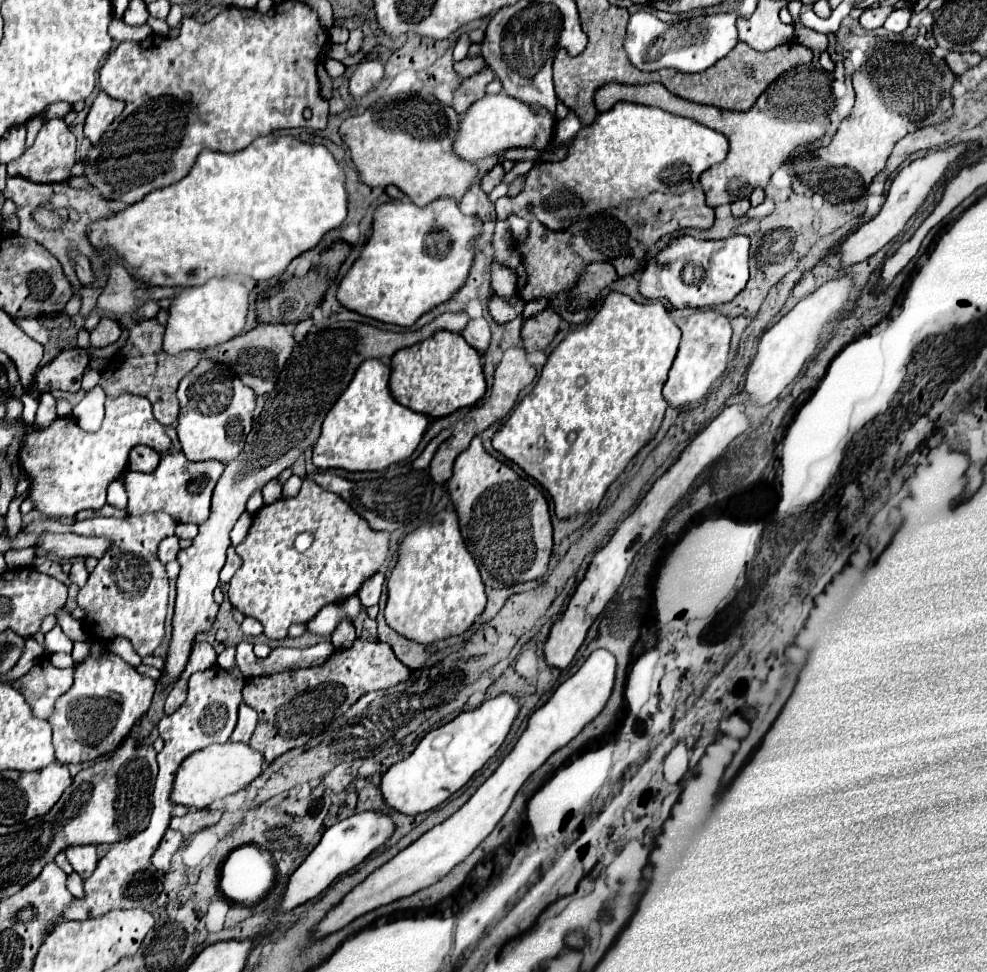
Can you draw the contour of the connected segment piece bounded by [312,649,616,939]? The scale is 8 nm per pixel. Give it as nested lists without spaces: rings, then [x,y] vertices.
[[[596,649],[584,661],[584,665],[570,679],[566,679],[538,711],[532,713],[532,717],[528,719],[528,727],[520,735],[514,749],[504,757],[500,767],[478,787],[478,791],[452,817],[432,827],[418,841],[408,845],[388,863],[370,873],[360,885],[356,885],[336,907],[332,907],[332,911],[328,911],[328,915],[320,921],[320,925],[316,925],[316,931],[312,931],[312,939],[322,939],[376,907],[388,905],[402,897],[410,897],[416,891],[434,885],[444,875],[448,875],[458,863],[462,863],[466,855],[470,855],[476,849],[476,845],[492,833],[492,829],[504,817],[524,781],[538,767],[542,767],[552,753],[570,743],[602,711],[612,693],[614,673],[616,673],[614,655],[608,653],[606,649]]]

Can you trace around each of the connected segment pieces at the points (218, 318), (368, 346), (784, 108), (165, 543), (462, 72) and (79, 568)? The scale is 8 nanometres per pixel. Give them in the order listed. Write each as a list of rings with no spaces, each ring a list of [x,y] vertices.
[[[210,279],[200,287],[184,287],[170,303],[164,333],[164,351],[182,353],[188,349],[208,349],[242,333],[248,311],[248,291],[236,279]]]
[[[444,313],[416,333],[378,331],[372,325],[344,321],[344,323],[334,323],[324,331],[308,333],[304,341],[300,341],[294,347],[284,371],[280,373],[276,387],[268,393],[264,409],[260,417],[254,421],[252,431],[246,437],[244,451],[238,455],[236,461],[226,463],[226,469],[216,483],[210,517],[200,525],[192,545],[178,553],[178,563],[182,569],[180,569],[178,587],[176,587],[178,595],[176,595],[176,609],[174,609],[174,621],[172,621],[172,639],[170,639],[168,655],[164,661],[164,673],[158,681],[162,689],[172,685],[184,671],[194,637],[214,627],[218,605],[212,599],[212,591],[218,585],[218,573],[226,561],[226,549],[230,547],[230,531],[238,521],[238,517],[246,511],[248,497],[256,489],[262,489],[268,481],[272,481],[284,469],[292,467],[298,455],[308,445],[316,443],[326,413],[342,395],[342,391],[348,387],[354,371],[364,359],[372,359],[372,357],[390,359],[396,351],[428,339],[438,329],[460,333],[468,321],[470,317],[466,313]]]
[[[804,65],[782,73],[754,103],[752,109],[744,113],[716,109],[710,105],[692,103],[672,95],[662,83],[648,85],[622,85],[622,83],[604,83],[596,89],[594,103],[596,109],[608,111],[618,101],[632,101],[640,105],[660,107],[668,113],[690,117],[718,133],[724,133],[730,141],[728,157],[716,167],[704,171],[700,175],[702,189],[706,193],[708,207],[718,207],[724,203],[734,203],[736,199],[750,197],[756,187],[766,187],[770,175],[788,159],[790,151],[800,145],[808,145],[820,139],[828,125],[828,109],[832,107],[832,91],[830,91],[830,75],[824,69],[816,69],[814,65]]]
[[[176,535],[166,537],[166,539],[162,539],[160,545],[158,545],[158,559],[166,565],[166,563],[170,563],[170,561],[176,559],[176,553],[178,553],[178,551],[180,551],[180,547],[178,547],[178,537],[176,537]]]
[[[478,55],[478,57],[474,57],[474,59],[464,59],[464,61],[458,61],[458,63],[454,63],[454,71],[458,73],[458,77],[460,79],[466,79],[466,77],[470,77],[470,75],[474,75],[474,73],[478,73],[480,69],[484,69],[486,67],[486,63],[484,63],[484,59]]]
[[[76,561],[76,563],[72,565],[72,569],[70,569],[70,579],[72,579],[72,583],[76,583],[78,587],[84,587],[84,583],[86,583],[86,579],[88,579],[88,571],[86,571],[86,567],[84,567],[82,561]]]

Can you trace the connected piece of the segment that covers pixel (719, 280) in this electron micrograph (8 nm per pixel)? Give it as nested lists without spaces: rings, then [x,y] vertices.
[[[732,235],[720,241],[678,237],[646,261],[638,291],[646,299],[668,299],[674,309],[718,307],[732,301],[746,287],[748,249],[750,239],[746,235]]]

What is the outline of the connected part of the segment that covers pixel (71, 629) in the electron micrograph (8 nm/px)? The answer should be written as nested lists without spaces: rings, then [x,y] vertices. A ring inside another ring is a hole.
[[[62,607],[62,613],[58,615],[58,625],[62,627],[62,631],[64,631],[72,641],[86,641],[82,623],[70,615],[68,607]]]

